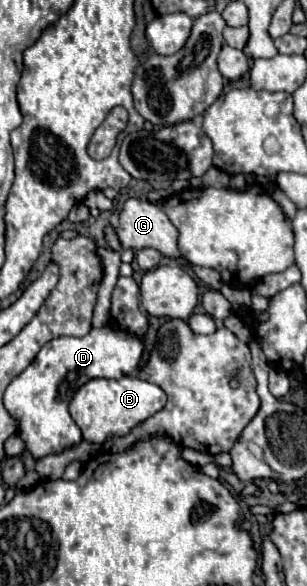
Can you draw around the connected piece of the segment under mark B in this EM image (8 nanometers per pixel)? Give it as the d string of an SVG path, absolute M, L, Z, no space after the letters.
M124 375L120 379L90 379L82 385L70 401L70 415L82 431L82 439L88 443L102 445L108 437L124 435L140 421L166 405L166 393L148 381Z

